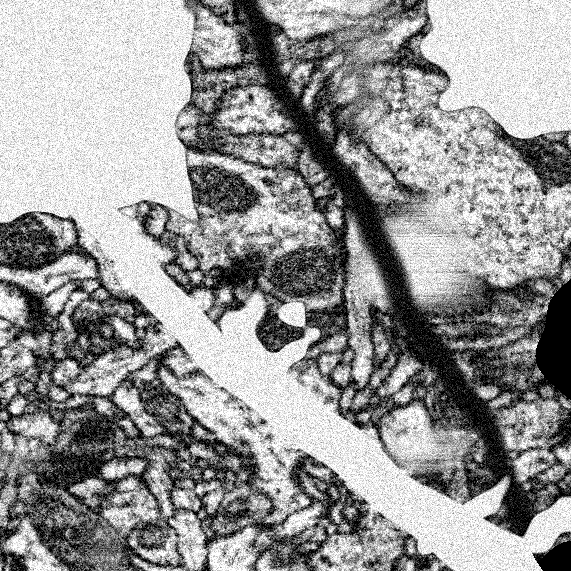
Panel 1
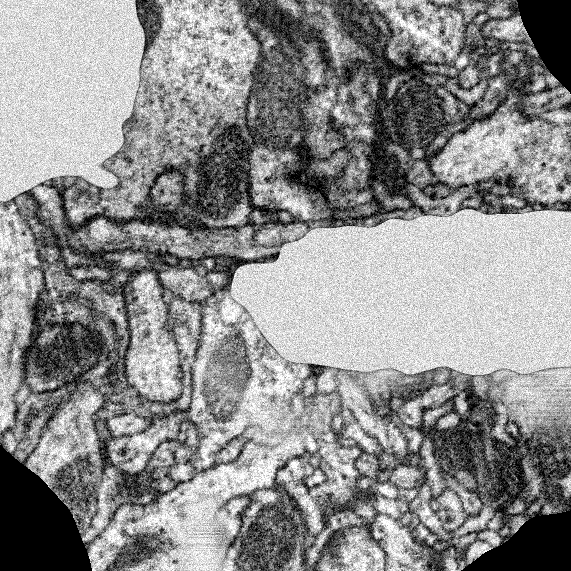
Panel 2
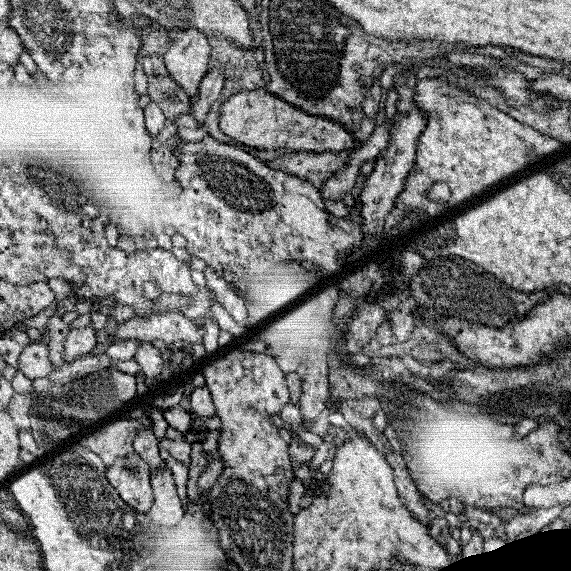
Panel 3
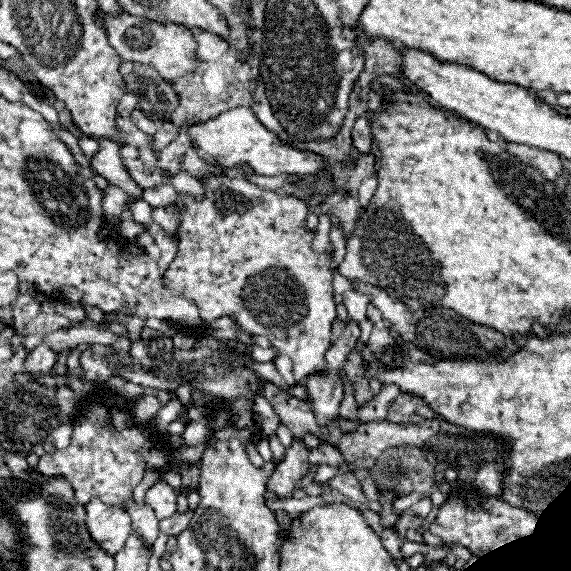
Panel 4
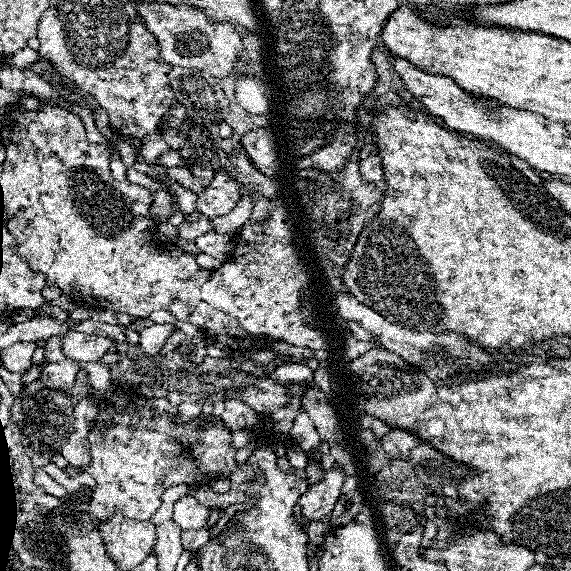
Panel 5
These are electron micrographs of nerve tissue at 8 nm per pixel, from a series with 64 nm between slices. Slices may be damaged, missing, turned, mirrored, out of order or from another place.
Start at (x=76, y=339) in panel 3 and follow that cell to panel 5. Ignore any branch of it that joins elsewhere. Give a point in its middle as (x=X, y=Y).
(x=59, y=377)

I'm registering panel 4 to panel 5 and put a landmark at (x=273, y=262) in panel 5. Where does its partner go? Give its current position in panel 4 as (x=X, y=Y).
(x=218, y=255)

